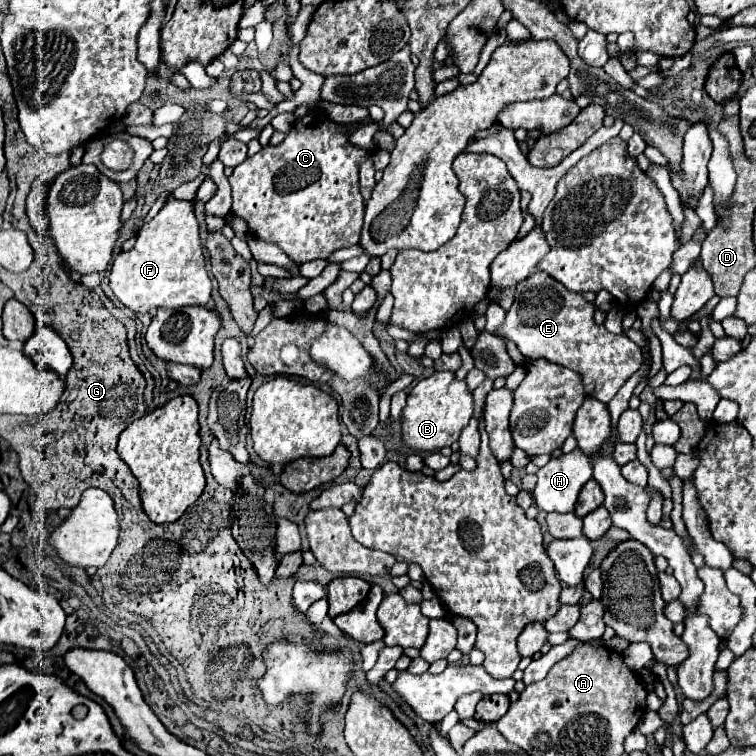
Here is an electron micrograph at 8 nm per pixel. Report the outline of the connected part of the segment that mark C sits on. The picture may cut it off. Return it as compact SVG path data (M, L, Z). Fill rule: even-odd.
M310 111L298 119L278 147L262 147L256 155L246 157L228 177L232 187L232 213L248 223L256 239L278 245L294 263L302 265L312 259L328 259L334 251L350 247L360 241L364 203L358 185L358 171L362 161L372 157L370 149L350 143L350 131L364 127L364 123L334 123L320 111Z

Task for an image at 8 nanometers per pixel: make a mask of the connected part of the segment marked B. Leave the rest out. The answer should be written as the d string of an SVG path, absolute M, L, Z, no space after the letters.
M436 371L434 375L418 381L408 393L406 407L402 409L404 443L418 453L434 453L446 445L452 445L460 437L460 431L468 425L472 413L474 403L466 381L456 381L450 371Z

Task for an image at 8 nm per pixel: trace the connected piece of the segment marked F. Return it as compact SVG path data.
M170 199L152 221L142 223L136 233L136 245L130 251L122 251L112 263L110 289L134 313L148 313L158 307L210 305L210 277L192 201Z

